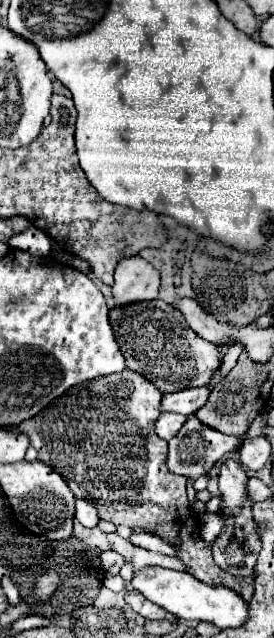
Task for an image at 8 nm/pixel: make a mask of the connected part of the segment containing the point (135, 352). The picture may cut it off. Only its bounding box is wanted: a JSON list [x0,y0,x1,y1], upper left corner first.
[110,299,222,393]

